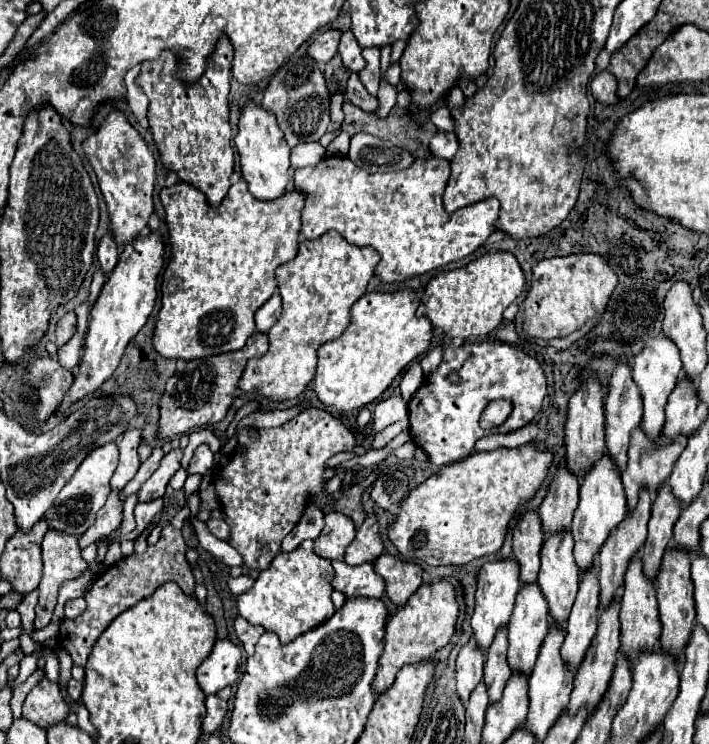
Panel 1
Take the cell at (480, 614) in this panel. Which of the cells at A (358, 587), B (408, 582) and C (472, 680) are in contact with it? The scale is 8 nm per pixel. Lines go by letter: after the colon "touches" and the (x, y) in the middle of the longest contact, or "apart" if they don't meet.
A: apart
B: apart
C: touches (478, 644)

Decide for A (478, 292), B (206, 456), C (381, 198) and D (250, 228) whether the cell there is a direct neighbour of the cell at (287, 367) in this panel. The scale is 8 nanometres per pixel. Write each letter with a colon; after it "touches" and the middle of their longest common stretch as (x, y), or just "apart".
A: apart
B: apart
C: touches (347, 243)
D: touches (285, 262)

